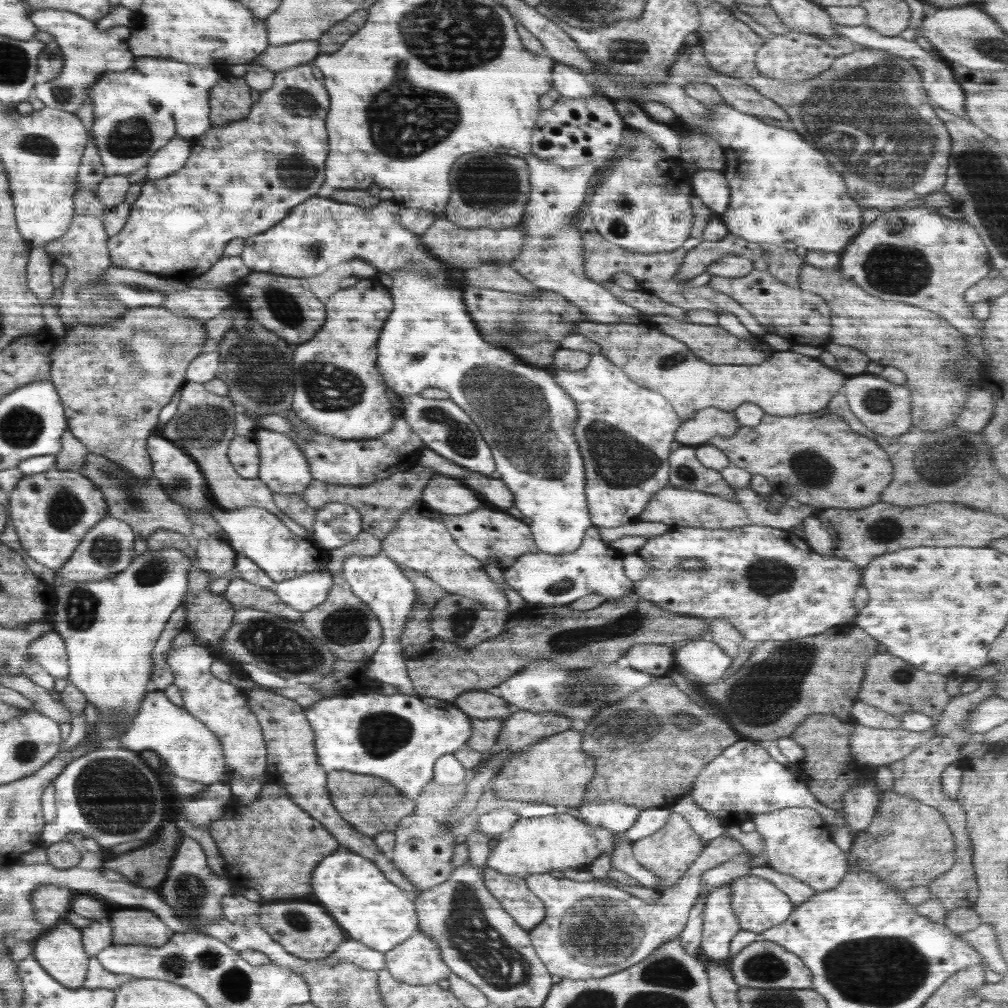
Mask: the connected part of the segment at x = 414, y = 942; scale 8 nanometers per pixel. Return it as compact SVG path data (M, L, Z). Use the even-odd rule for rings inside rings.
M420 930L408 940L384 953L386 968L394 980L425 985L447 979L452 970L442 962L438 944Z

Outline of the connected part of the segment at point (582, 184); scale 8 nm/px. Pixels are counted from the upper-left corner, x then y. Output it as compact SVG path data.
M531 153L524 158L528 165L531 191L520 224L524 228L522 249L510 263L511 268L540 290L551 291L578 306L585 322L639 325L644 314L620 301L600 283L588 279L585 270L584 244L578 233L581 220L576 214L586 202L586 194L600 160L574 168L560 168Z

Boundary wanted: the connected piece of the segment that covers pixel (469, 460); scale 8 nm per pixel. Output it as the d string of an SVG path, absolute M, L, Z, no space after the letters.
M409 395L402 397L402 404L404 408L401 409L401 414L404 420L408 422L412 430L421 438L425 448L434 450L436 454L440 454L444 458L448 458L470 471L481 473L490 476L495 471L496 465L493 454L491 453L488 443L483 439L482 433L478 430L474 421L464 412L456 403L449 399L426 399L418 395Z

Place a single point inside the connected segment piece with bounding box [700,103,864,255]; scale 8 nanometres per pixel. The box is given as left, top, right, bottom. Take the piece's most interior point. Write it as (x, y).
(782, 189)

